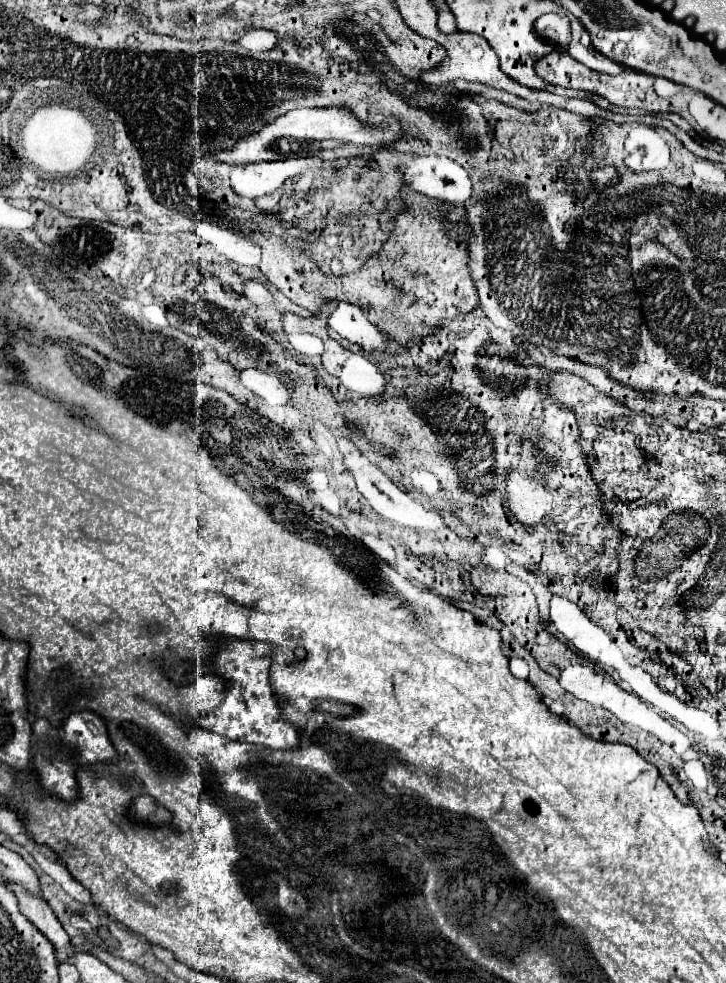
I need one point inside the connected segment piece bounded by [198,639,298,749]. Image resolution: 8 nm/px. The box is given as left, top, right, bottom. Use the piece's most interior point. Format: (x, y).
(250, 713)

